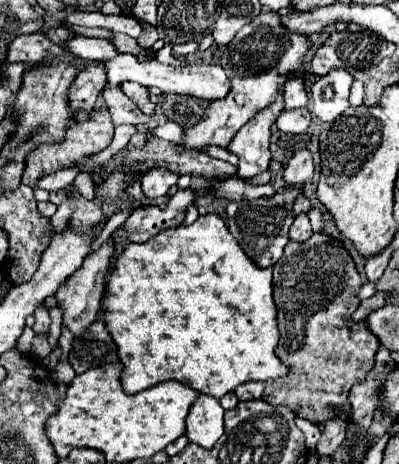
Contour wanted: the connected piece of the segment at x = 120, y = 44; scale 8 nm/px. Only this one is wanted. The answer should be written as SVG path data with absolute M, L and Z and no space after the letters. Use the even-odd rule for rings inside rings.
M111 30L109 42L111 42L119 52L133 54L133 56L143 54L147 60L153 60L153 52L151 52L151 50L141 50L141 48L137 46L137 40L133 40L133 38L129 38L129 36L121 35L119 32L113 32L113 30Z

